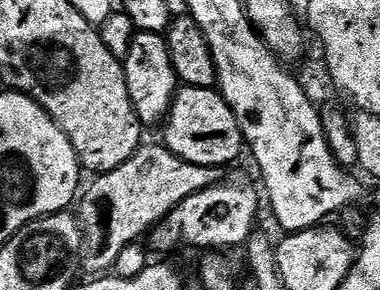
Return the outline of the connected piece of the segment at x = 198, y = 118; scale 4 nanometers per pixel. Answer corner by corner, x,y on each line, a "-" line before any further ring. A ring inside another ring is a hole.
183,86
174,96
174,103
170,106
170,114
164,120
166,127
166,139
164,146
172,153
176,153
184,161
192,165
204,165
205,167
229,168
229,163
234,163
244,155
244,140
242,127
238,124
238,118
232,113
232,109
214,87
188,87

